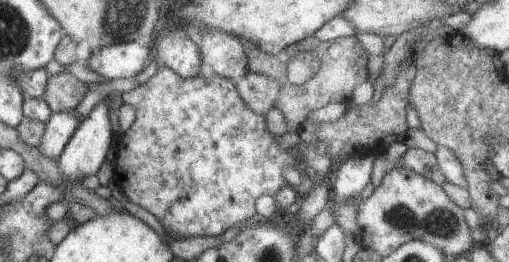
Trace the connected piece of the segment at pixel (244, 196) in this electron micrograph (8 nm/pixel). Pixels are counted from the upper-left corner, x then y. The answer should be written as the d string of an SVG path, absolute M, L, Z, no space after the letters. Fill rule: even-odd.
M159 64L159 70L133 90L122 94L122 101L130 104L136 109L136 120L128 131L120 134L115 148L115 159L112 160L114 170L114 183L120 187L121 193L128 197L128 201L142 206L152 215L155 215L165 227L173 234L183 238L193 238L194 236L218 236L233 225L238 226L248 222L254 222L258 219L256 212L256 199L261 195L271 195L274 197L280 190L290 186L284 178L284 171L290 167L296 167L300 162L298 153L294 148L287 149L280 145L278 136L272 134L266 124L266 114L252 111L249 105L242 99L241 92L238 91L237 84L231 80L222 77L220 74L207 72L195 78L186 79L179 76L173 68Z

